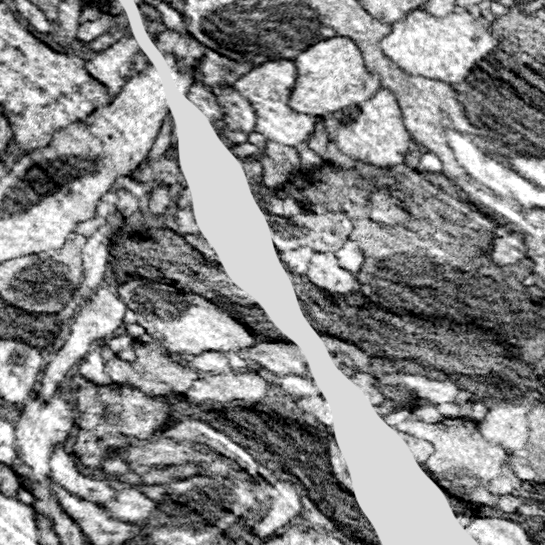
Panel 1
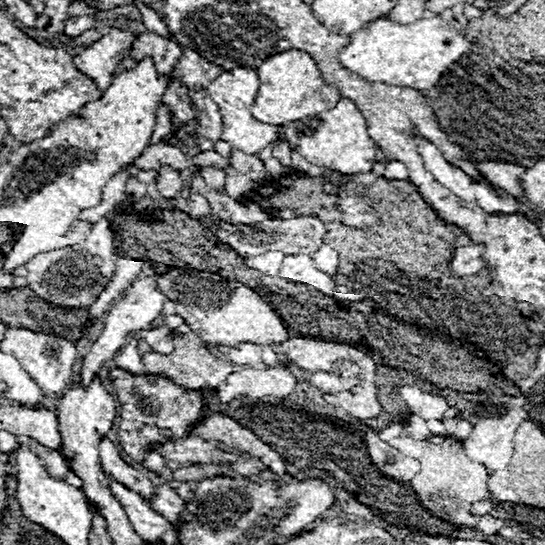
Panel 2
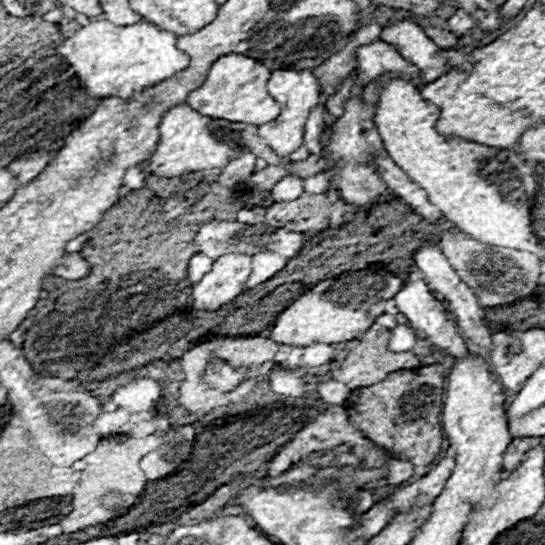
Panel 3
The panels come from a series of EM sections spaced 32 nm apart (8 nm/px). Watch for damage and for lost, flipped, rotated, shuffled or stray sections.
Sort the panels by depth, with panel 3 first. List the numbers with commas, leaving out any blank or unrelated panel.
3, 2, 1

